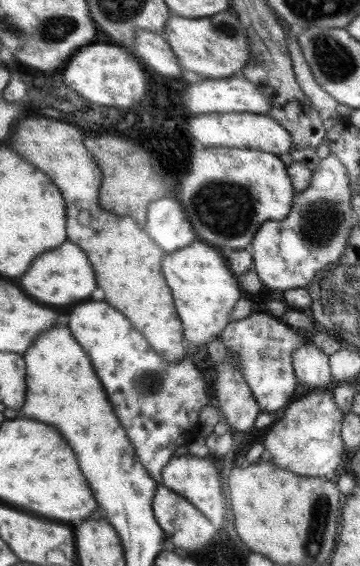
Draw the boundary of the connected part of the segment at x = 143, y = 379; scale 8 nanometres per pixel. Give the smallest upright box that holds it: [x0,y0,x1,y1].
[67,302,209,485]

